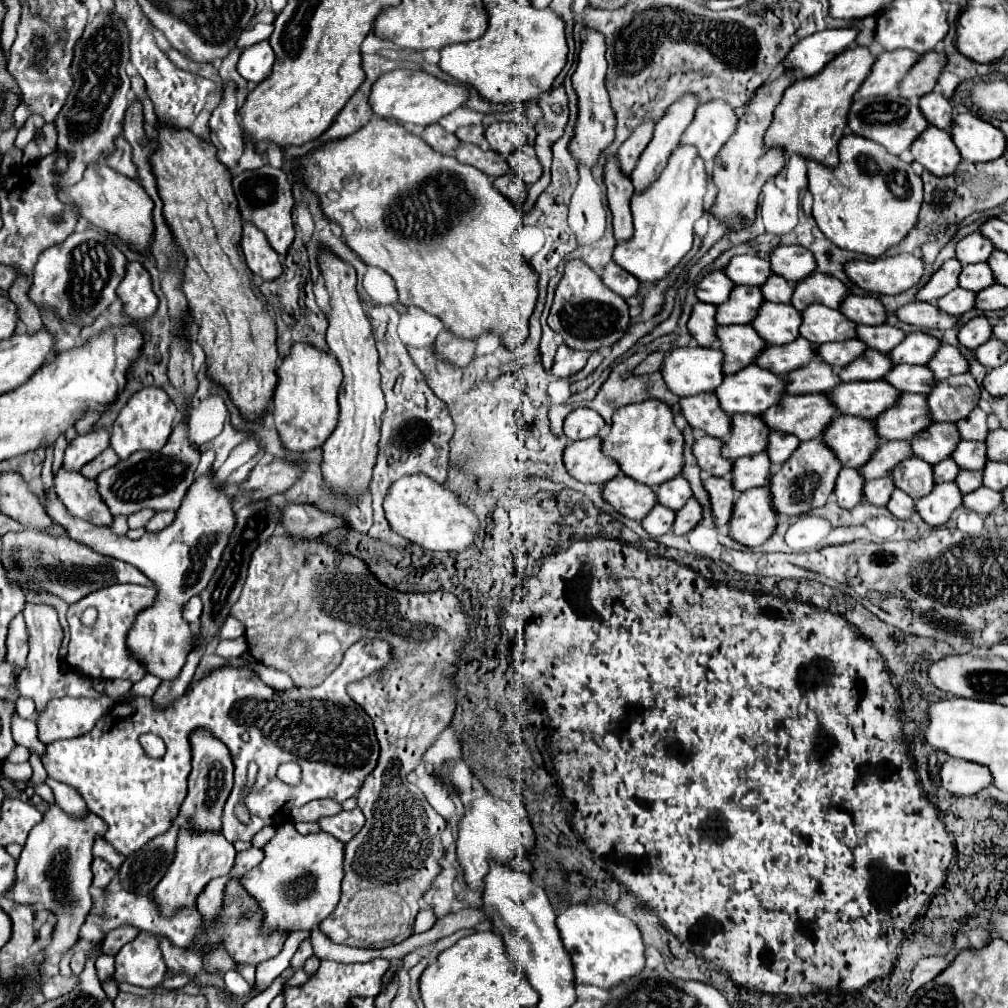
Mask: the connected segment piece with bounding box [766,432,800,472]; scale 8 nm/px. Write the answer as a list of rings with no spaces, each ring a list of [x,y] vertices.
[[[772,432],[770,434],[770,442],[768,442],[768,456],[772,462],[772,472],[776,472],[782,462],[786,462],[786,458],[790,458],[790,454],[798,448],[800,440],[794,438],[794,434],[778,434]]]

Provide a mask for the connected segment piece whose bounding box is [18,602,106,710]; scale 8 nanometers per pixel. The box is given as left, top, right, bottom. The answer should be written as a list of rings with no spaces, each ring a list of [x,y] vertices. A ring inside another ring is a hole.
[[[26,602],[24,618],[28,624],[28,636],[30,636],[30,652],[26,658],[26,668],[22,670],[18,678],[18,690],[22,696],[32,698],[36,702],[36,710],[44,710],[52,698],[62,696],[88,696],[88,698],[100,698],[106,696],[106,692],[98,692],[92,686],[92,680],[84,678],[66,678],[60,672],[60,658],[58,648],[62,644],[62,626],[58,622],[58,612],[50,604],[32,604]]]

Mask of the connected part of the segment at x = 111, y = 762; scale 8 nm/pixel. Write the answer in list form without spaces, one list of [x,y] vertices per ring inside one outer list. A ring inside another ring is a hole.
[[[362,638],[346,650],[342,664],[318,688],[294,688],[288,692],[278,692],[266,686],[254,672],[224,666],[218,668],[214,674],[206,675],[206,678],[191,684],[184,696],[180,696],[166,710],[158,710],[152,698],[135,698],[131,702],[117,703],[110,710],[110,714],[106,714],[106,718],[102,718],[98,726],[94,726],[86,736],[48,744],[48,752],[42,764],[50,778],[66,782],[82,794],[90,812],[100,816],[110,826],[104,836],[106,842],[110,842],[120,854],[128,856],[134,850],[142,848],[148,840],[152,840],[158,834],[164,834],[170,828],[186,796],[186,778],[190,774],[190,760],[192,760],[190,734],[192,730],[206,728],[214,734],[214,738],[222,740],[228,746],[232,760],[236,764],[232,794],[224,805],[222,834],[226,836],[228,842],[252,840],[252,836],[260,832],[264,826],[280,826],[282,822],[290,820],[292,808],[304,806],[306,802],[318,798],[332,798],[336,802],[344,802],[362,788],[362,782],[378,764],[380,744],[374,734],[372,718],[352,702],[352,698],[346,692],[346,686],[354,680],[362,680],[374,672],[380,672],[390,664],[390,658],[392,658],[390,644],[386,644],[380,638]],[[246,730],[250,730],[250,742],[240,740],[240,734]],[[146,733],[156,734],[164,740],[166,754],[162,758],[150,758],[142,750],[138,738]],[[250,762],[258,764],[258,776],[254,786],[244,796]],[[284,762],[296,762],[302,766],[300,786],[286,786],[276,778],[276,770]],[[236,804],[244,804],[248,808],[250,822],[244,824],[234,814]]]

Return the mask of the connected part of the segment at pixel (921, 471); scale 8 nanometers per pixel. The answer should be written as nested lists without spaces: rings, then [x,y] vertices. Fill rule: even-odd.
[[[910,458],[904,460],[900,466],[892,472],[894,484],[904,490],[914,500],[930,494],[934,488],[934,468],[928,462],[922,462],[922,458]]]

